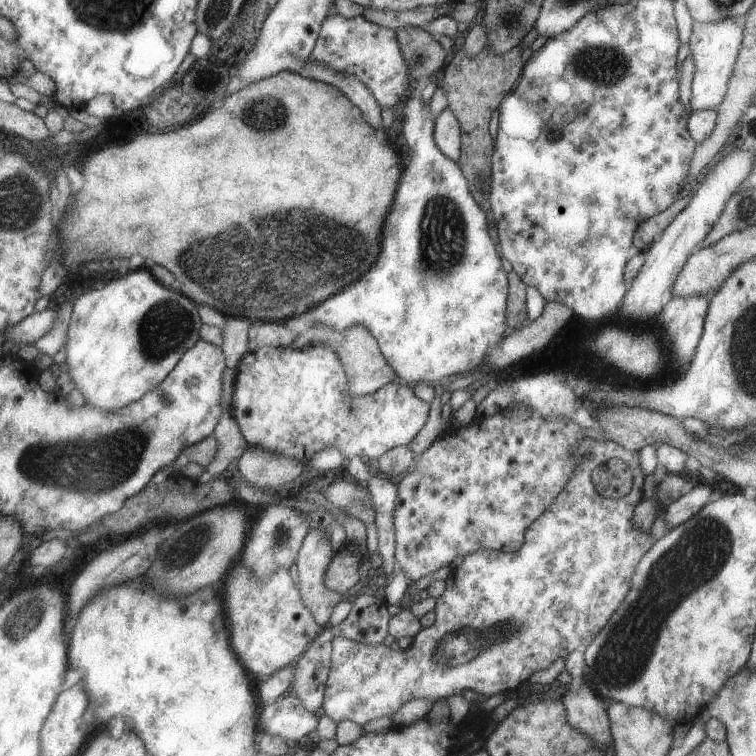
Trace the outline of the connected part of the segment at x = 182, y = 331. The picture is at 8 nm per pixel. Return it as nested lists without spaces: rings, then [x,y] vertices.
[[[146,267],[130,270],[128,274],[120,276],[120,278],[116,277],[108,282],[101,290],[92,290],[80,295],[74,302],[68,325],[67,342],[65,343],[68,374],[70,374],[75,388],[79,389],[79,392],[84,396],[83,402],[94,406],[94,408],[98,408],[98,410],[120,410],[120,408],[124,408],[124,406],[128,406],[132,404],[132,402],[141,400],[144,394],[149,393],[151,390],[154,390],[156,386],[161,385],[161,382],[176,368],[178,361],[181,360],[184,354],[197,344],[199,341],[198,330],[200,330],[200,314],[198,314],[198,310],[196,310],[196,306],[194,306],[192,300],[188,300],[186,296],[182,296],[180,291],[172,292],[172,290],[164,288],[162,284],[158,284],[158,282],[152,278],[151,270]]]

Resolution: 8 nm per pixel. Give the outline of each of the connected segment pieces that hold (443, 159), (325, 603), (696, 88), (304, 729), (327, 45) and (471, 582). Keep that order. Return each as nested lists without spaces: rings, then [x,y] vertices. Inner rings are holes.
[[[416,95],[414,98],[408,98],[403,102],[402,108],[398,110],[403,116],[402,122],[402,136],[406,140],[408,146],[408,159],[404,161],[404,168],[402,168],[402,180],[398,184],[398,192],[394,196],[392,208],[386,217],[386,224],[382,228],[382,252],[378,254],[376,262],[372,264],[372,268],[366,272],[366,276],[362,276],[358,282],[354,282],[352,286],[346,286],[342,292],[334,294],[332,298],[328,298],[326,302],[318,304],[316,308],[310,308],[308,312],[293,316],[287,319],[284,323],[288,330],[292,330],[294,334],[302,334],[306,332],[310,326],[314,328],[316,324],[328,326],[328,328],[335,328],[342,332],[350,326],[364,326],[372,336],[377,340],[382,356],[386,358],[388,366],[394,370],[397,376],[397,381],[406,383],[407,385],[415,385],[418,383],[429,383],[434,385],[434,382],[440,382],[442,378],[448,378],[450,374],[462,374],[462,372],[472,372],[472,368],[476,368],[484,354],[488,358],[488,353],[492,346],[498,346],[504,338],[506,332],[506,324],[504,324],[504,310],[506,310],[506,296],[508,296],[508,280],[506,274],[502,270],[498,252],[496,252],[496,244],[492,242],[492,238],[488,232],[488,222],[485,212],[480,208],[477,199],[474,198],[473,192],[470,190],[469,180],[465,177],[465,173],[458,166],[456,160],[442,154],[441,148],[436,142],[436,119],[430,112],[429,105],[422,102],[420,96]]]
[[[309,530],[304,537],[302,546],[298,551],[296,559],[296,570],[298,570],[298,586],[301,587],[301,598],[309,609],[313,612],[313,616],[317,622],[325,628],[328,625],[330,616],[334,612],[334,608],[342,602],[344,594],[338,591],[330,590],[324,586],[324,572],[329,568],[330,561],[333,558],[332,544],[330,544],[330,536],[326,536],[320,530]]]
[[[724,18],[720,22],[693,22],[693,32],[690,36],[690,50],[696,71],[692,79],[692,98],[690,110],[712,109],[725,100],[728,83],[734,72],[734,64],[742,46],[742,30],[734,18]]]
[[[284,694],[276,702],[262,707],[258,728],[298,748],[302,738],[316,731],[318,721],[317,715],[310,712],[298,696]]]
[[[339,14],[328,15],[322,22],[320,36],[309,62],[328,66],[346,76],[356,76],[362,84],[366,84],[382,109],[394,108],[394,104],[406,98],[406,92],[410,88],[408,65],[396,42],[396,34],[386,27],[376,26],[362,15],[351,19]]]
[[[614,441],[586,442],[591,446],[582,463],[576,466],[565,490],[529,526],[525,544],[520,550],[506,553],[482,548],[466,554],[453,565],[445,580],[446,588],[442,596],[436,599],[436,622],[413,636],[409,648],[392,650],[384,644],[374,646],[347,638],[334,638],[322,715],[330,716],[336,724],[352,720],[363,727],[366,722],[381,716],[391,718],[398,708],[414,698],[442,703],[448,696],[461,694],[464,690],[489,697],[501,692],[513,692],[523,683],[528,683],[534,672],[550,668],[557,658],[565,659],[574,651],[589,648],[625,601],[626,594],[632,588],[638,562],[653,548],[654,538],[632,526],[632,512],[644,494],[640,452],[628,450]],[[610,458],[618,458],[628,464],[633,474],[632,489],[622,499],[601,496],[592,484],[594,468]]]

